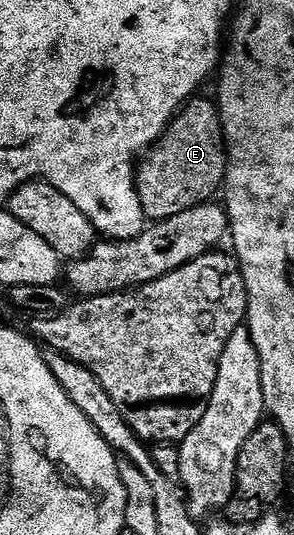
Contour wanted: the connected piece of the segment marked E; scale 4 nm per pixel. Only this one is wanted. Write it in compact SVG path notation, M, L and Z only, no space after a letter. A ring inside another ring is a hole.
M193 98L176 113L158 146L153 147L136 164L136 200L142 202L142 210L149 221L169 220L174 214L182 214L199 204L207 204L212 196L224 187L224 175L228 172L228 153L224 142L224 127L220 121L220 110L215 99Z

